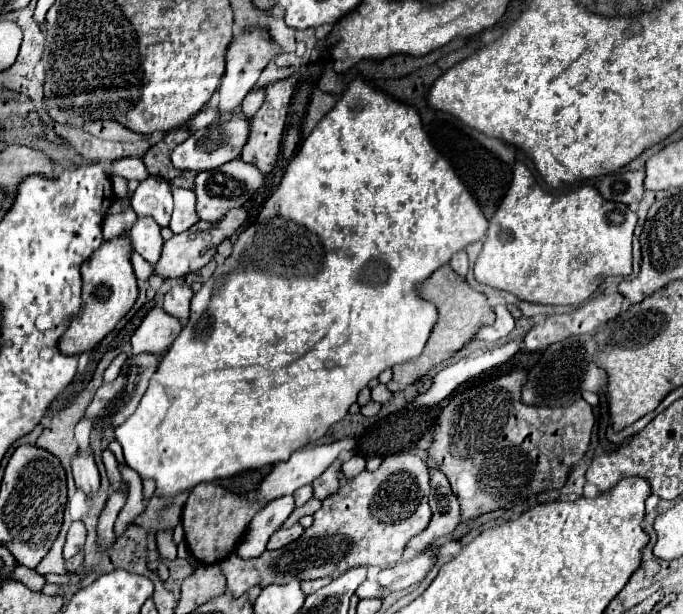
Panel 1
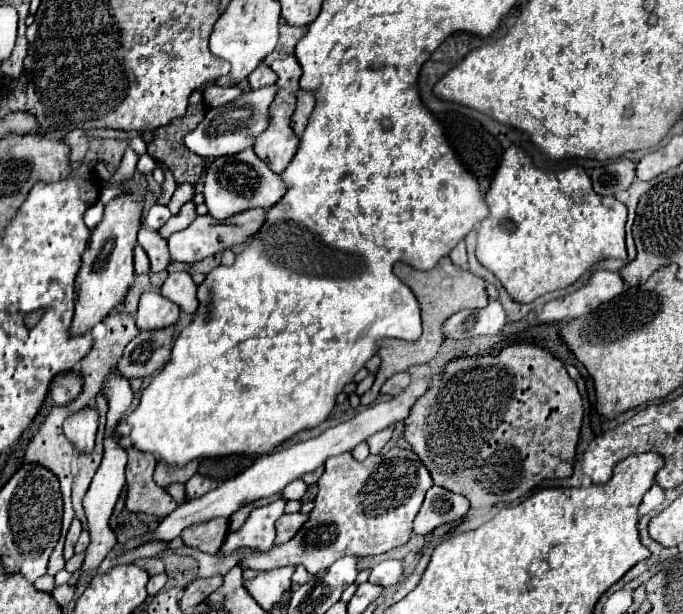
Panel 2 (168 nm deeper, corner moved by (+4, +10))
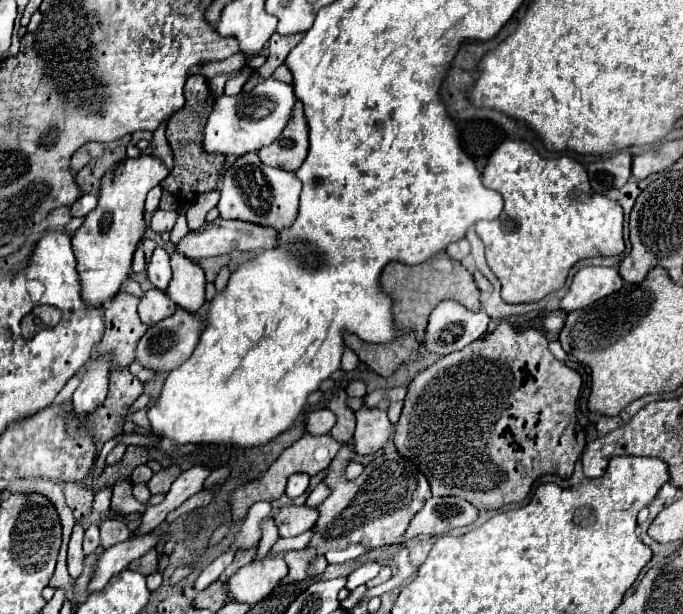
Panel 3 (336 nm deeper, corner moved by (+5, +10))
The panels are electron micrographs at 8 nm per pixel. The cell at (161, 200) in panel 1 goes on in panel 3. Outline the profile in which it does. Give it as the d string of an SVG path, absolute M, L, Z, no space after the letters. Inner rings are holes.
M157 210L151 218L151 228L155 232L171 232L173 226L175 226L175 220L177 220L179 212L177 210Z

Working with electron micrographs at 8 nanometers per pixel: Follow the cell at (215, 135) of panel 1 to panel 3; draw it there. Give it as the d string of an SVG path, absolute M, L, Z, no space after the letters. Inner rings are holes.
M265 78L259 82L253 92L241 92L237 96L219 96L215 102L215 108L207 120L205 126L205 138L203 148L213 154L249 154L257 152L263 146L269 146L277 140L285 124L291 120L295 104L295 92L291 84L279 82L275 78Z

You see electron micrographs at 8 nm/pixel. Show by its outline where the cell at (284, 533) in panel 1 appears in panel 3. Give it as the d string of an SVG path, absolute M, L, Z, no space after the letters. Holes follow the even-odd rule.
M307 504L283 506L275 514L275 524L279 528L281 538L303 534L305 530L311 530L315 522L317 522L317 508L311 508Z

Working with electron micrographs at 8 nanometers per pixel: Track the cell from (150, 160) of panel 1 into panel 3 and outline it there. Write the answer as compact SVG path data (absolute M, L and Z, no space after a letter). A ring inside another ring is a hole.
M201 74L189 76L189 80L185 84L185 108L181 108L181 112L173 114L167 124L167 140L169 140L169 146L173 148L175 166L161 184L163 184L163 190L173 194L181 206L189 204L195 196L199 196L203 192L215 190L217 182L221 178L223 166L225 166L225 156L219 154L219 166L217 166L217 154L209 154L209 152L205 152L205 148L201 148L203 130L205 130L207 118L213 110L213 104L215 104L215 94L209 90L207 78Z

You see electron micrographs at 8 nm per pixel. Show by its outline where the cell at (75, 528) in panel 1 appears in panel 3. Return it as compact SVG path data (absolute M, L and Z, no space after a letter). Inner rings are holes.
M77 524L77 526L73 528L73 534L71 534L69 556L67 556L67 566L69 566L69 574L71 574L71 578L81 576L81 564L83 564L83 560L85 560L85 554L83 554L83 548L81 548L83 532L85 532L85 530Z

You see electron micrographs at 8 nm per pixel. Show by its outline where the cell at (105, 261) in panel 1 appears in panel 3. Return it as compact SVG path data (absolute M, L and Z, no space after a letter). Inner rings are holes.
M141 154L137 158L125 158L113 172L105 174L105 180L101 180L97 208L85 216L83 224L71 238L77 258L77 272L83 286L83 300L89 306L101 306L111 300L129 276L133 252L145 234L145 196L167 174L167 166L157 156Z

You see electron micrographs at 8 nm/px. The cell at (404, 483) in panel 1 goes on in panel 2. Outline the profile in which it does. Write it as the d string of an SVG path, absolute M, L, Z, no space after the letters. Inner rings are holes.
M390 448L386 454L368 456L364 462L358 462L352 458L350 452L332 456L326 460L326 472L318 480L318 496L314 500L314 510L310 512L310 518L306 524L298 530L298 534L280 544L270 548L268 552L246 552L238 566L266 572L282 566L304 566L310 574L316 574L318 570L330 568L334 560L342 556L372 556L372 554L384 554L392 548L398 548L408 542L412 534L412 522L422 506L426 490L432 486L432 476L422 464L422 460L408 448Z

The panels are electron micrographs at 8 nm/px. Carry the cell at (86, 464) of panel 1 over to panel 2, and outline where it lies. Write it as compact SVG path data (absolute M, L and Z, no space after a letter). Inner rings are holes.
M84 408L78 414L72 414L64 422L64 434L80 454L90 454L94 450L98 430L98 412L94 408Z

